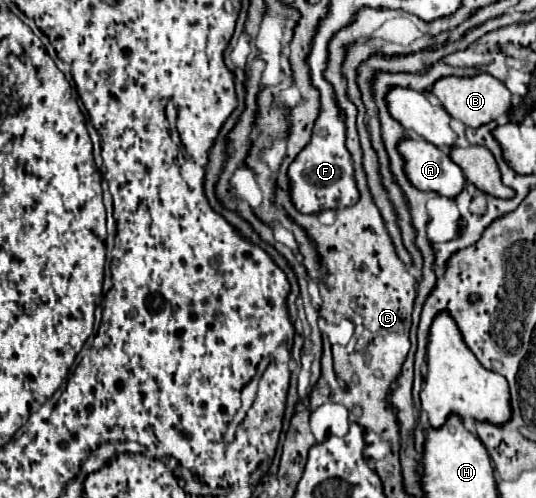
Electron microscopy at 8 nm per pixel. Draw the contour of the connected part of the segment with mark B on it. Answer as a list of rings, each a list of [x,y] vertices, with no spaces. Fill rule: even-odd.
[[[479,73],[473,77],[455,77],[455,75],[441,77],[431,85],[429,91],[441,101],[441,105],[445,107],[445,111],[451,117],[463,121],[467,127],[479,127],[501,115],[507,115],[507,111],[511,107],[509,89],[489,73]]]

